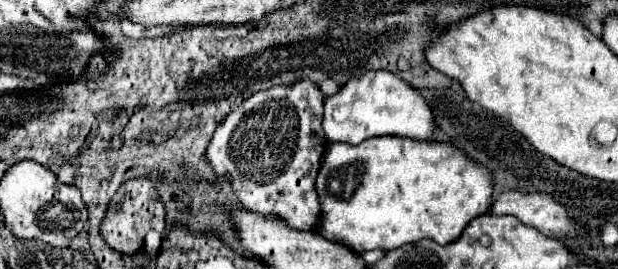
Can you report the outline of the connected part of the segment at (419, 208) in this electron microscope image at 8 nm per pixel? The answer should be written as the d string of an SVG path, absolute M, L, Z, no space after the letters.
M371 137L361 145L333 143L327 147L317 177L317 193L323 207L319 231L325 239L339 241L357 253L369 249L391 251L421 239L433 239L439 245L457 241L469 221L491 211L493 177L485 165L475 159L471 161L451 143L415 141L409 137Z

